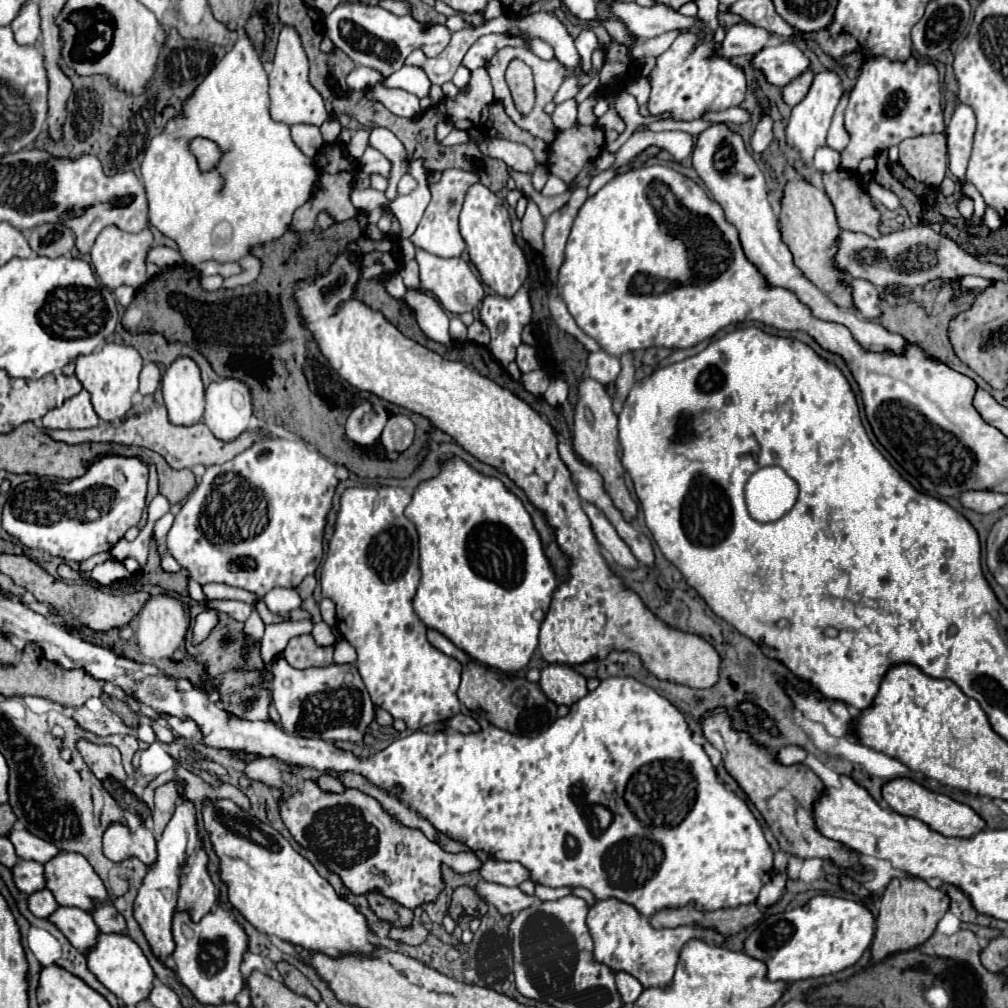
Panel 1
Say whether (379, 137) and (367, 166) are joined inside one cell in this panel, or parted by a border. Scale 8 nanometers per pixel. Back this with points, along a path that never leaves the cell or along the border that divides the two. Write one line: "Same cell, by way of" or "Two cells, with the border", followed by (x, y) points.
Two cells, with the border (368, 147), (378, 150), (381, 154), (383, 154), (383, 156), (386, 156), (393, 163), (391, 177), (388, 179)

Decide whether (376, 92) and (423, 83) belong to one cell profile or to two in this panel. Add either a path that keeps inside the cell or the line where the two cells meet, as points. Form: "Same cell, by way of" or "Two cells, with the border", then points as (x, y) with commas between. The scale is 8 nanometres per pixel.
Two cells, with the border (381, 82), (385, 88), (406, 90), (407, 92), (412, 92), (413, 94), (415, 94), (415, 96), (418, 96), (421, 99)

